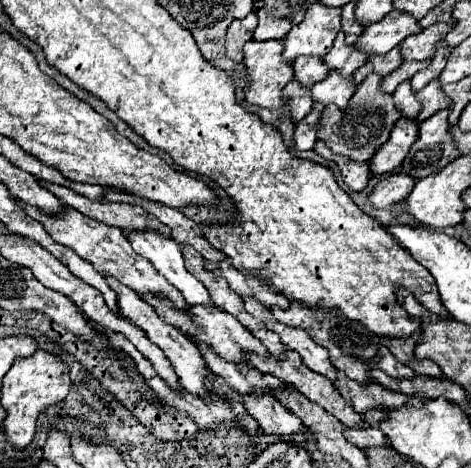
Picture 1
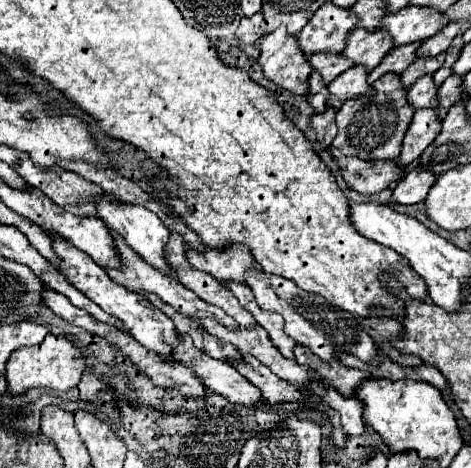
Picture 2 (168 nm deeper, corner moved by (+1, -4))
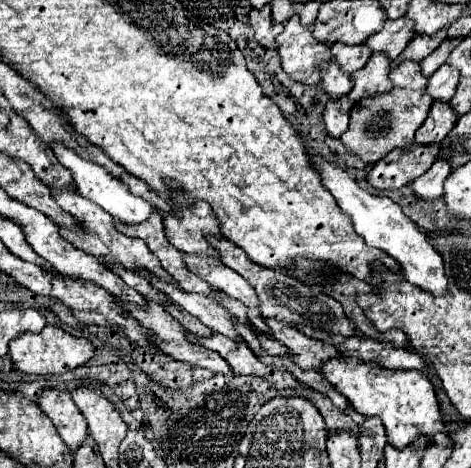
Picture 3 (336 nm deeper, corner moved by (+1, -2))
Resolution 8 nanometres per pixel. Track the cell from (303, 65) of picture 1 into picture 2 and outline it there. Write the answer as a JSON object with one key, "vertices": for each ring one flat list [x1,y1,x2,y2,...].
{"vertices":[[314,53,310,55,310,63,322,75,326,83,334,81,340,73,354,67,354,63,348,57,344,57,342,53]]}

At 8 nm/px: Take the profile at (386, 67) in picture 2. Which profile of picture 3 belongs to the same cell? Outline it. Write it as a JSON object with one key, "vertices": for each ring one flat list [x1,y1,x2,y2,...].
{"vertices":[[446,27,440,29,438,33,434,35,416,35,408,45,406,49,402,51,402,55,398,57,398,61,404,61,404,59,410,59,410,61,422,61,426,55,430,55,442,41,446,39]]}

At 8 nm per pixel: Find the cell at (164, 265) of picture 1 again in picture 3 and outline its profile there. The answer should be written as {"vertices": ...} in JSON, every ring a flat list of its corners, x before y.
{"vertices":[[56,143,56,145,54,145,54,153,56,153,58,161,60,161,66,169,72,171,74,181,76,181,76,187,78,187,78,193,80,193,84,199,90,199,92,203,96,203,98,207,102,207,102,209,104,209,106,213,110,213,116,221,120,221,120,223,124,223,124,225,140,225,140,223,144,223,144,221,154,213,154,209,152,209,152,205,150,205,148,201,144,201,144,199,140,199,140,197,134,197,134,195,128,191,128,187,126,187,120,179,110,177,110,173,108,173,104,167,100,167,100,165,96,165,96,163,92,163,92,161,86,161,86,159,82,159,82,157,78,157,72,149,64,147,62,143]]}

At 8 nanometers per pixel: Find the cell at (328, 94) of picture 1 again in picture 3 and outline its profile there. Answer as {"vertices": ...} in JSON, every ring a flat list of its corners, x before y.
{"vertices":[[372,53,368,63,360,71,354,71,350,75,350,79,354,81,354,87,346,97,352,103,356,103,362,97,382,95,390,91,392,83,388,79,388,71,390,71,390,59,382,53]]}

